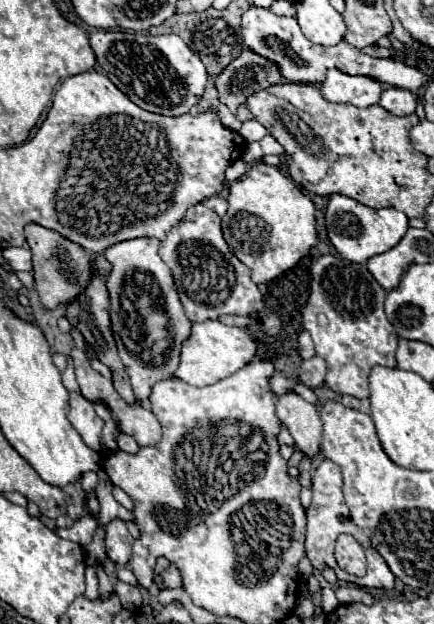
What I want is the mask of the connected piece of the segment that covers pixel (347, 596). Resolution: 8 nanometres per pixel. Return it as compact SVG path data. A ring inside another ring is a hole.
M337 587L335 589L335 597L341 605L347 605L347 603L365 603L365 605L371 605L373 603L373 597L361 589L361 587Z

